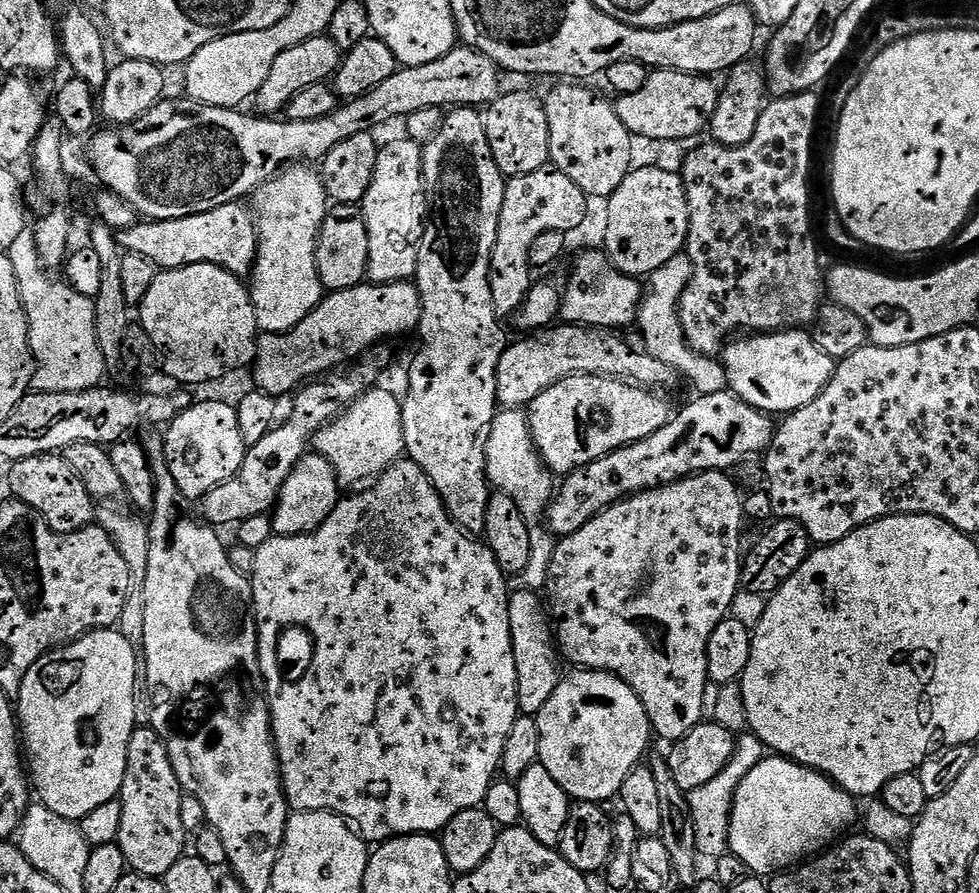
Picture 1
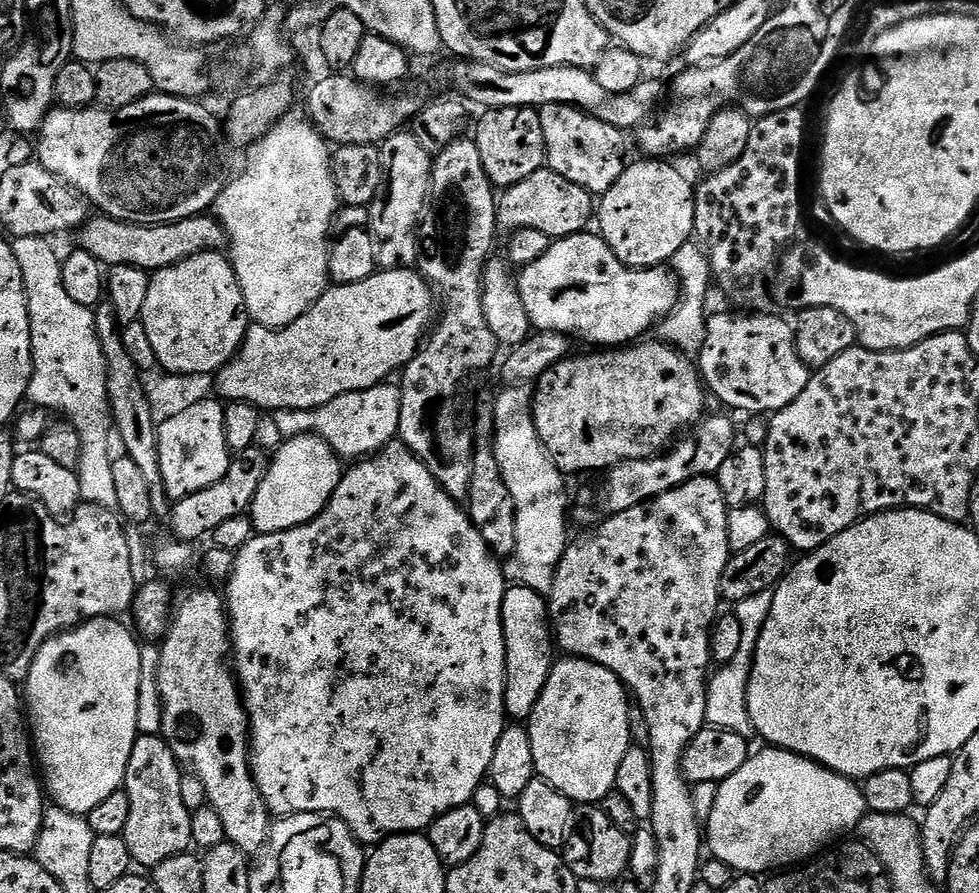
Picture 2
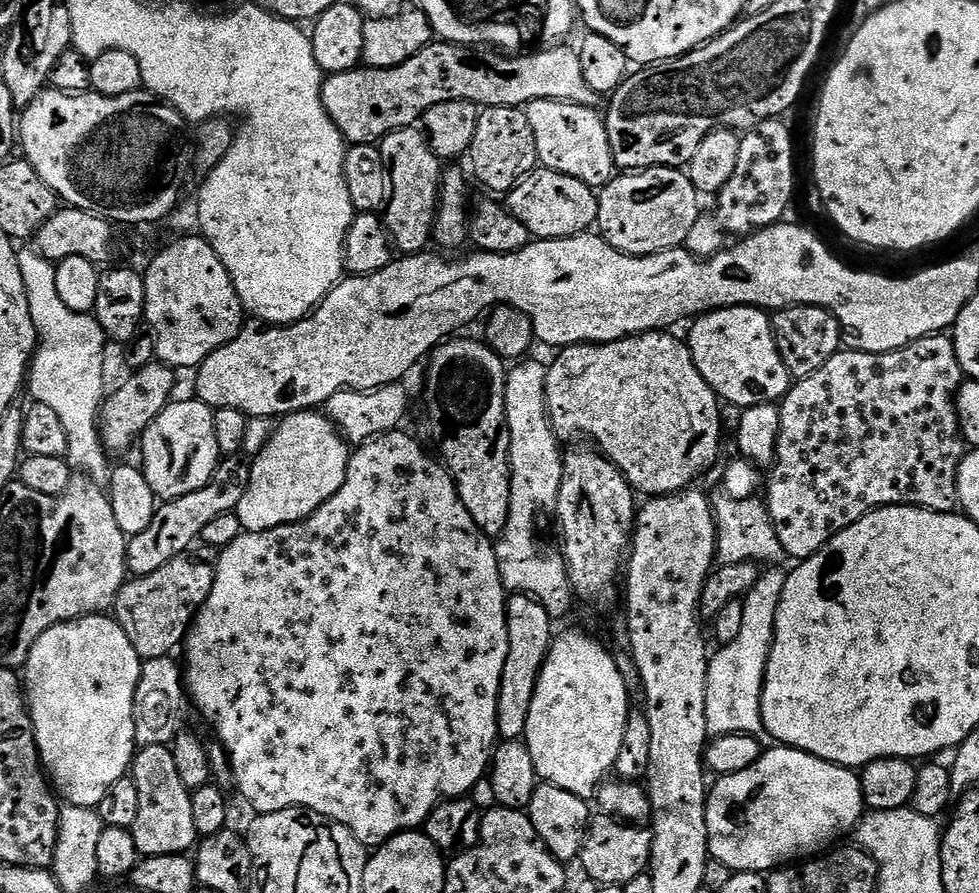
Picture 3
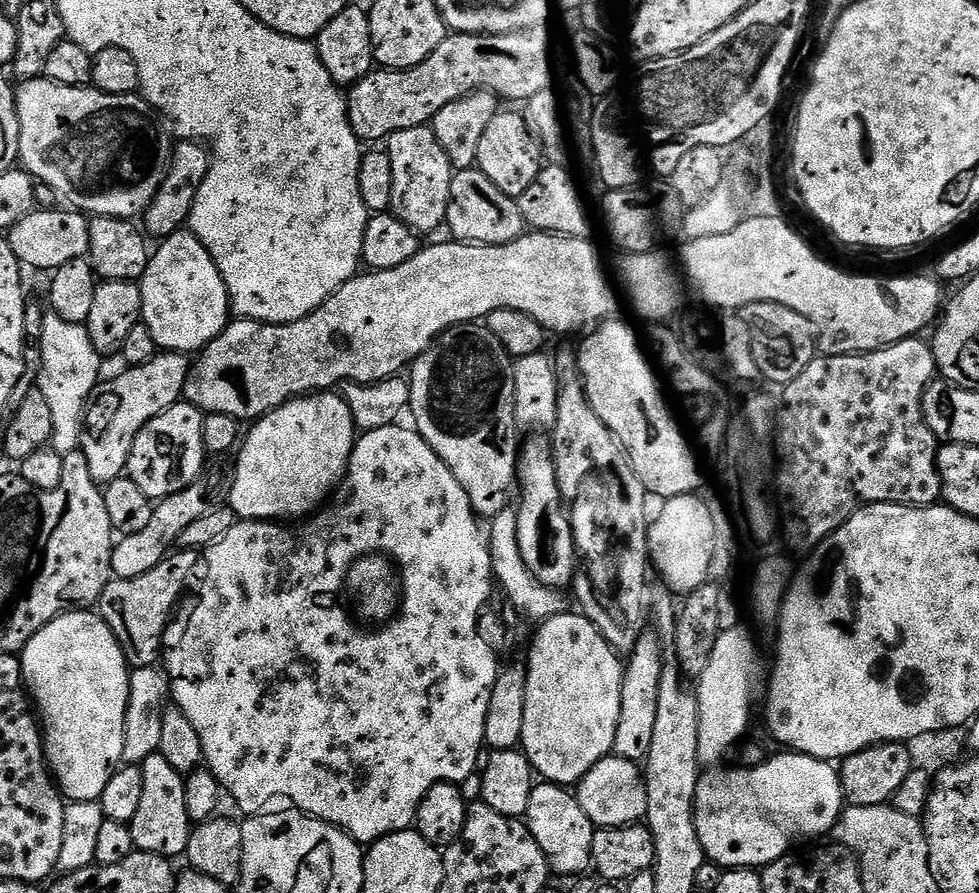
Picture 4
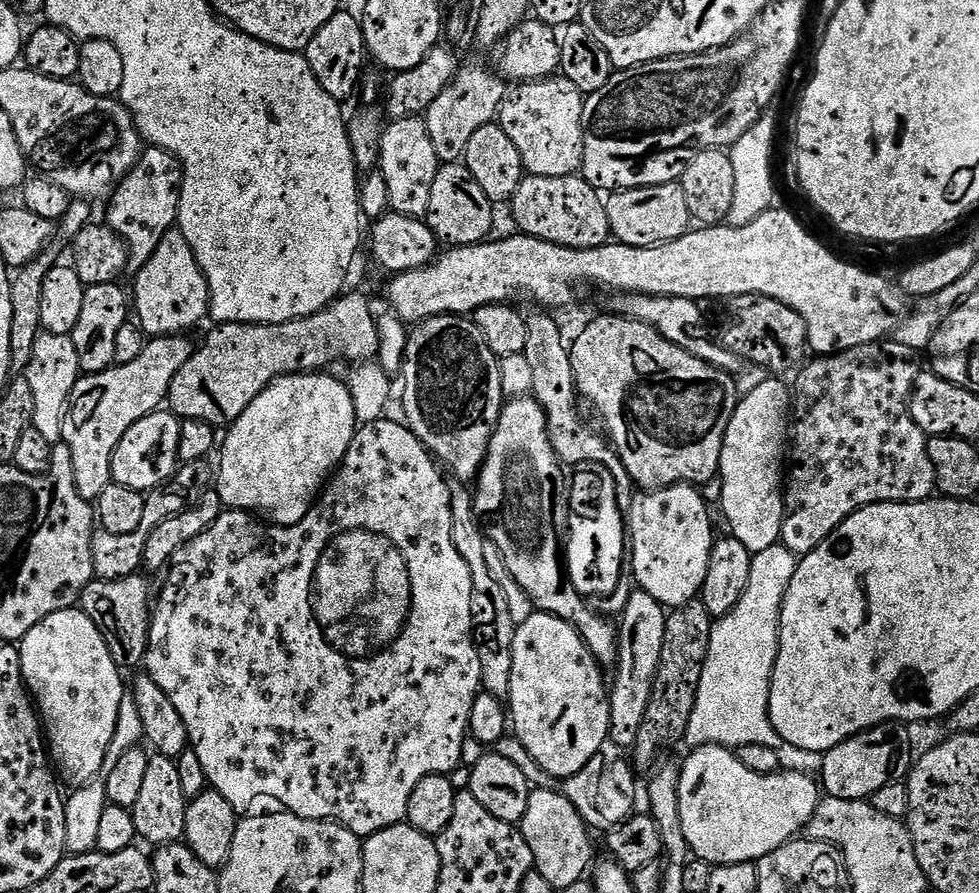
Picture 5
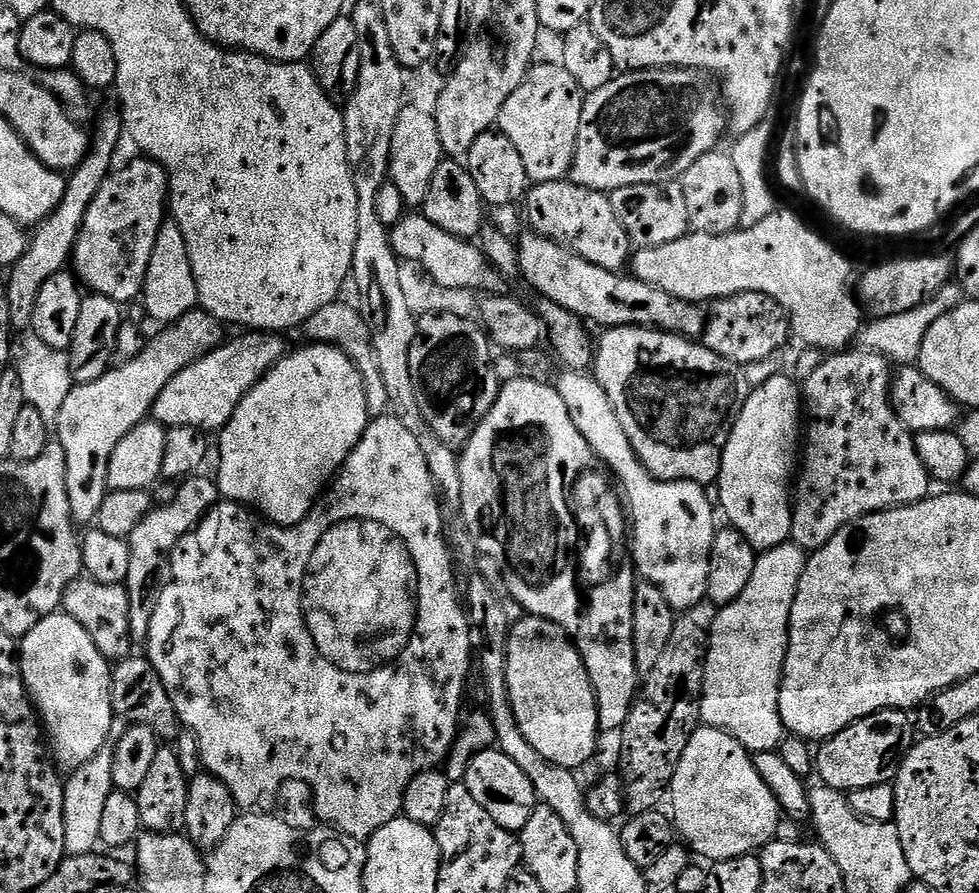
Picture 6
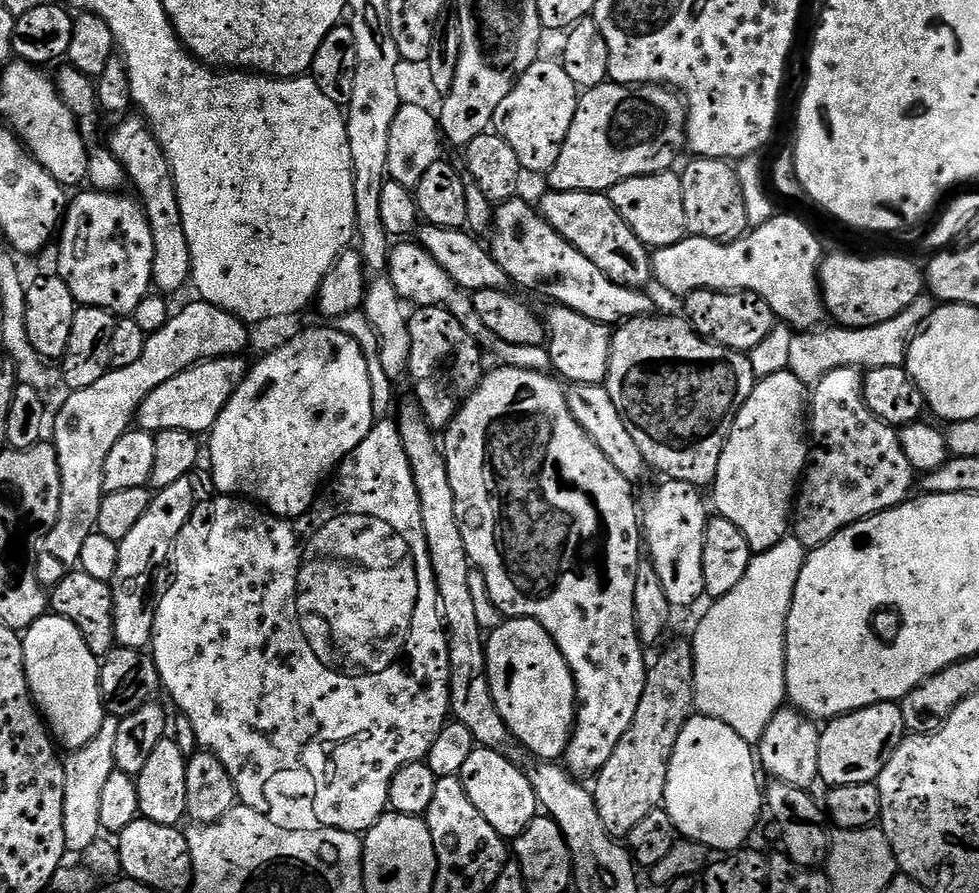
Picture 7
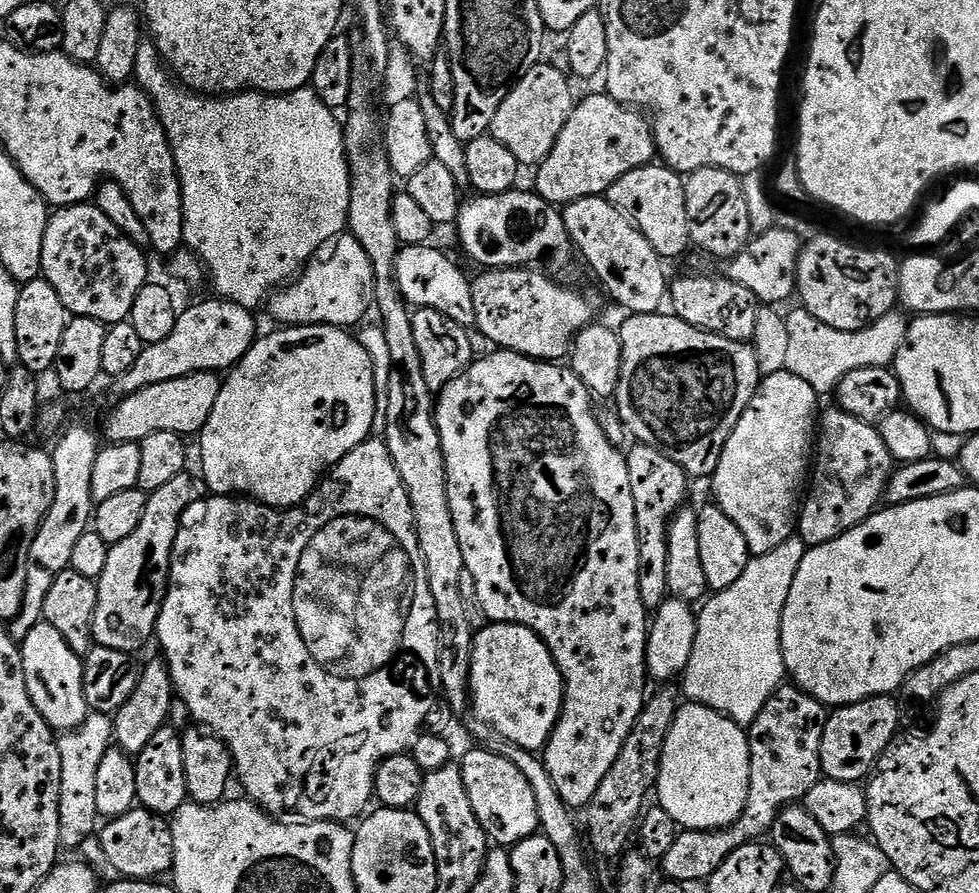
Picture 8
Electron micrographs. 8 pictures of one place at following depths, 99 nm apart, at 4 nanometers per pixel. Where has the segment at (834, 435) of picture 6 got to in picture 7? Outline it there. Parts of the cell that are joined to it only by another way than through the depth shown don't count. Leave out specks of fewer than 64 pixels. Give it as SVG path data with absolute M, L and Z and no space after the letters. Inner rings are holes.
M859 367L838 368L830 370L816 384L810 388L810 447L808 450L808 464L804 468L804 475L800 477L796 499L794 501L794 519L790 524L791 535L798 538L798 542L802 542L805 550L811 550L822 546L830 538L834 538L834 534L841 532L846 526L850 526L854 522L862 522L866 518L870 518L879 512L885 512L887 508L897 508L899 504L909 499L914 492L914 470L910 466L910 461L906 458L906 453L902 451L902 442L900 441L899 431L893 425L887 424L885 420L879 420L864 401L864 372Z

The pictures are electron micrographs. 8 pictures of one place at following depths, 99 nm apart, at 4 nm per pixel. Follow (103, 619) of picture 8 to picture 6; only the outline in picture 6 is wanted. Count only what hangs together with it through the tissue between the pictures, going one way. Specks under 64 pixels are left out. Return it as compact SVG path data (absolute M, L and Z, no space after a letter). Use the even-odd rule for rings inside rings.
M193 474L179 485L176 497L169 504L153 507L152 511L138 522L136 529L130 537L132 561L130 562L130 574L126 581L128 597L130 598L130 630L133 641L144 642L148 639L150 630L150 618L156 608L155 599L148 591L152 588L152 579L160 567L165 567L166 561L171 557L178 542L195 529L200 519L221 499L220 490L215 479L212 480L205 474Z

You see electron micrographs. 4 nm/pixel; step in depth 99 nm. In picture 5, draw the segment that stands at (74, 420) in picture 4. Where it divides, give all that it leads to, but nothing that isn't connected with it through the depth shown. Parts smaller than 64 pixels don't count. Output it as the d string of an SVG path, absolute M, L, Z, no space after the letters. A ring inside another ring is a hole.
M41 331L34 342L34 354L30 358L26 378L30 382L30 390L34 390L34 418L32 427L54 446L61 443L64 435L64 413L72 398L72 391L82 373L78 362L78 350L74 350L71 336L50 334Z

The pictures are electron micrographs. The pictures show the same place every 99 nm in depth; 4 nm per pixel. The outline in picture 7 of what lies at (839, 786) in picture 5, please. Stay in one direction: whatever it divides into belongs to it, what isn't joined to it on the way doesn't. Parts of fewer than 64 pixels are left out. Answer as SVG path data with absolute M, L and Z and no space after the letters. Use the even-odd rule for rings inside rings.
M899 703L875 704L866 706L862 710L847 712L844 716L835 716L821 727L820 741L818 742L818 770L819 779L825 780L825 785L837 788L838 786L854 786L855 784L871 784L882 774L886 762L898 750L900 743L904 741L906 729L904 729L906 713Z

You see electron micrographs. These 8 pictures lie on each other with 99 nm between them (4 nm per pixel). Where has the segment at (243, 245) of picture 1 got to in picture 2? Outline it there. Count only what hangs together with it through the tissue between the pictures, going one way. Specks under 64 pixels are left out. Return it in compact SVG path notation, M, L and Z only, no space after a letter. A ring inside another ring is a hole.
M211 215L191 216L185 220L179 220L173 224L127 224L125 220L109 220L107 218L89 219L83 227L79 229L79 247L85 252L89 252L101 266L113 268L114 266L134 266L143 268L145 272L151 274L160 268L169 268L178 262L182 262L191 256L197 256L203 252L220 252L225 247L226 237L224 227L219 220Z

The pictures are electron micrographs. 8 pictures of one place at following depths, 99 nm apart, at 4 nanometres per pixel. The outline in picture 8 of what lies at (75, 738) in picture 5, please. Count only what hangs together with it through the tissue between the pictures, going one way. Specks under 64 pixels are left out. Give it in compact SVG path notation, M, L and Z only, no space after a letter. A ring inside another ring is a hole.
M40 623L26 634L20 649L22 666L26 674L26 690L42 718L57 733L71 732L89 714L86 694L82 690L83 659L66 646L66 638L54 630L54 626Z

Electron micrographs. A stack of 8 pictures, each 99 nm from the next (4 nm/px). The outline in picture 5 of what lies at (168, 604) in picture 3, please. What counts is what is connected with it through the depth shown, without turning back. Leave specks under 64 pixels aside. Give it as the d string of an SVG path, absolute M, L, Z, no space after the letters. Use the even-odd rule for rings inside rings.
M143 575L127 576L121 580L97 580L86 586L80 596L82 611L98 626L117 668L140 668L148 652L148 635L154 611L154 592L148 589Z

